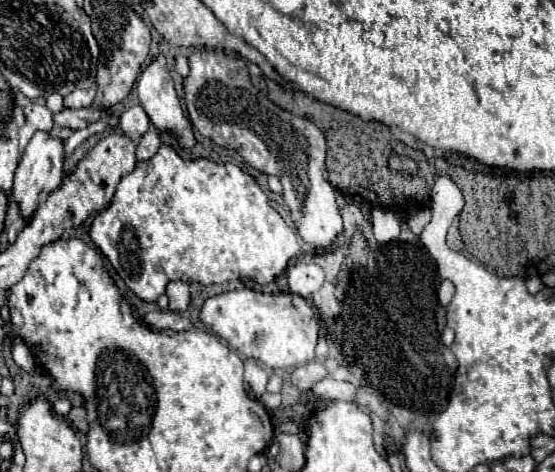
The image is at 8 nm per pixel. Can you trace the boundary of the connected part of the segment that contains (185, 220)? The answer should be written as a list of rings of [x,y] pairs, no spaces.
[[[160,147],[158,153],[136,165],[136,169],[128,175],[122,177],[122,181],[118,183],[116,195],[112,197],[112,203],[108,209],[104,209],[102,213],[96,215],[96,219],[92,221],[92,229],[90,229],[90,237],[94,241],[94,245],[108,257],[108,261],[112,263],[112,267],[116,269],[116,273],[120,275],[120,279],[134,291],[136,297],[140,297],[142,301],[156,301],[164,289],[166,283],[170,279],[180,279],[180,281],[198,281],[204,285],[218,285],[218,283],[226,283],[226,281],[234,281],[234,279],[254,279],[256,283],[270,283],[274,281],[278,275],[282,275],[282,271],[286,269],[288,261],[292,257],[296,257],[300,253],[300,245],[296,239],[296,233],[284,223],[284,219],[280,217],[280,213],[276,209],[270,207],[268,197],[264,195],[264,191],[258,187],[258,183],[254,181],[252,175],[244,173],[240,167],[232,165],[232,163],[214,163],[208,159],[196,159],[196,161],[186,161],[182,159],[174,149],[170,147]]]

